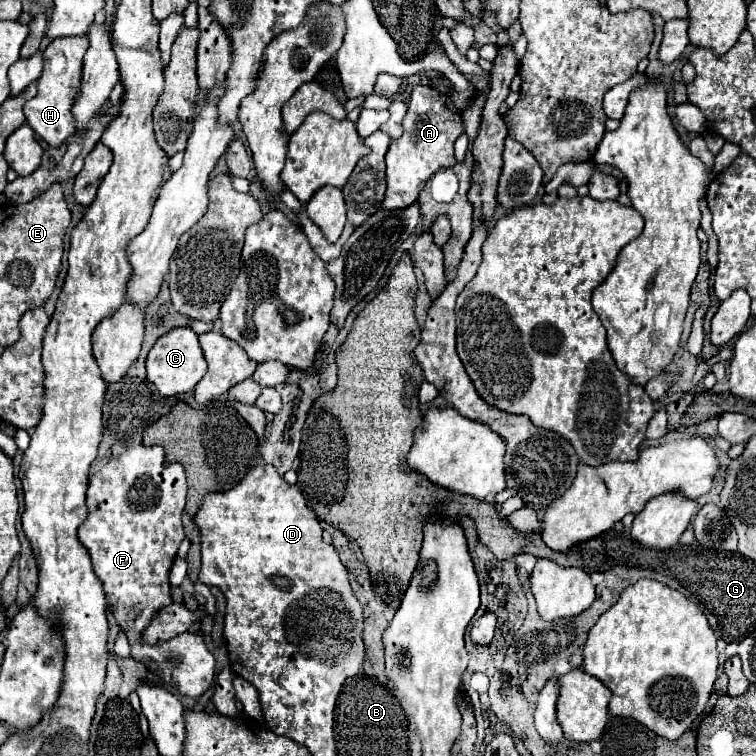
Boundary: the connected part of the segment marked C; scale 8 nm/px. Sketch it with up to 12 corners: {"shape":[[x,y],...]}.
{"shape":[[191,328],[163,334],[147,356],[161,396],[191,392],[207,370]]}

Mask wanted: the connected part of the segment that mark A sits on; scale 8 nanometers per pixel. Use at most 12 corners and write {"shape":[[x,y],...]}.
{"shape":[[417,84],[387,152],[383,210],[417,202],[457,164],[465,132],[449,94]]}

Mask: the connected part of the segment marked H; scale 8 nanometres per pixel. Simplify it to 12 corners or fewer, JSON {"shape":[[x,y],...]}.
{"shape":[[87,36],[53,40],[27,124],[53,148],[75,132]]}

